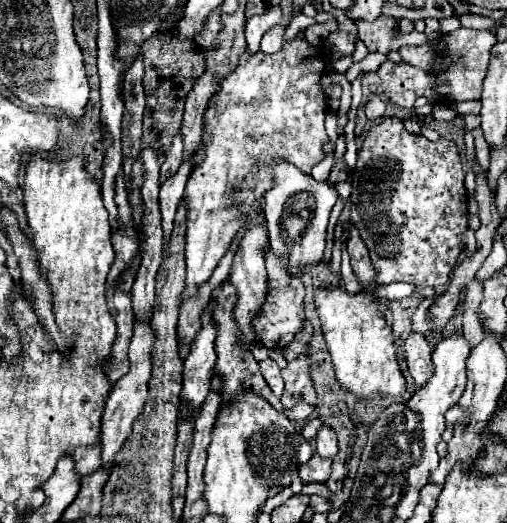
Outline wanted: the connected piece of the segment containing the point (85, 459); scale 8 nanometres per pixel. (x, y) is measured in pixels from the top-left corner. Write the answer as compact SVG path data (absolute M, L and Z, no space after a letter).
M101 443L93 447L79 447L71 457L75 461L75 473L79 477L87 477L101 467Z

